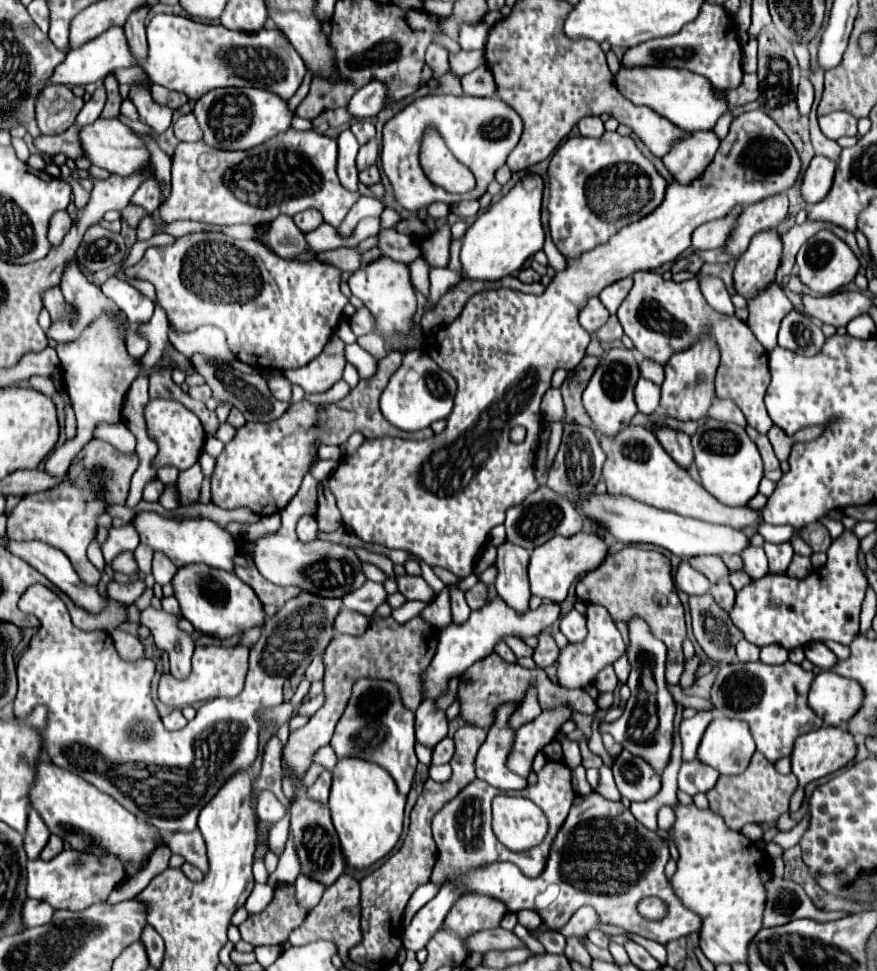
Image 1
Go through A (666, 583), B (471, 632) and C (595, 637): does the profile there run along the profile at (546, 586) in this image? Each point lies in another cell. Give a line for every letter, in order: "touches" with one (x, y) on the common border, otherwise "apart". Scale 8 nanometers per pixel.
A: touches (591, 570)
B: touches (552, 602)
C: apart

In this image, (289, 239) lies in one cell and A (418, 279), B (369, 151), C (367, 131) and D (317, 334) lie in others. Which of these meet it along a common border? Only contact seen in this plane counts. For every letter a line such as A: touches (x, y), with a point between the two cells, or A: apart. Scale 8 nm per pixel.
A: apart
B: apart
C: apart
D: touches (280, 256)

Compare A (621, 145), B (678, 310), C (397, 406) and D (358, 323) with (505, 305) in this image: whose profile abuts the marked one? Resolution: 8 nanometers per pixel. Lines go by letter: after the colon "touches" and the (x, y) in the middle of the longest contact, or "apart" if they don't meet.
A: touches (621, 228)
B: touches (643, 270)
C: touches (449, 373)
D: apart

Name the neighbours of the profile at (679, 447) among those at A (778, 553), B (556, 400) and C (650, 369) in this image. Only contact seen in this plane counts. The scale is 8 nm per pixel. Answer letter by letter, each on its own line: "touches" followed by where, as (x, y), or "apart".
A: apart
B: apart
C: apart

